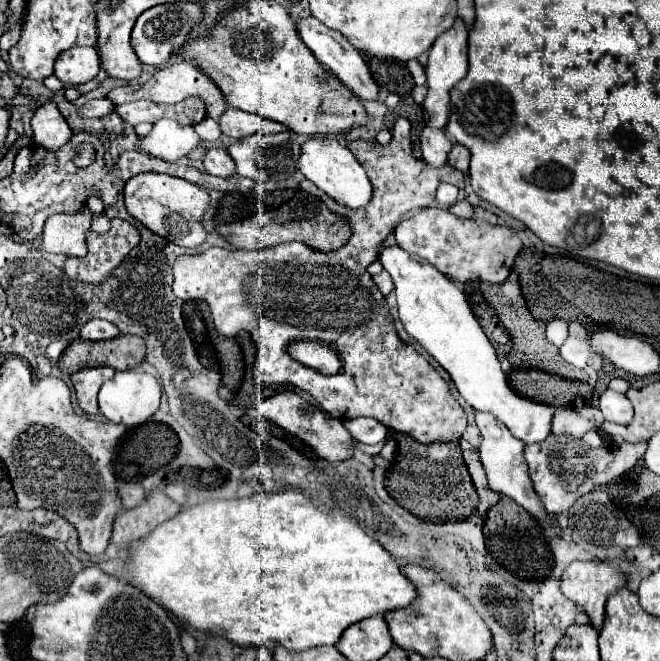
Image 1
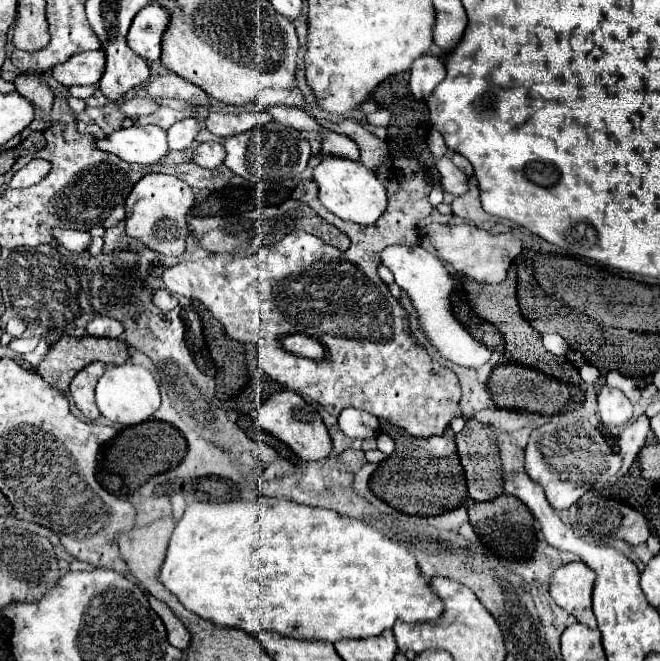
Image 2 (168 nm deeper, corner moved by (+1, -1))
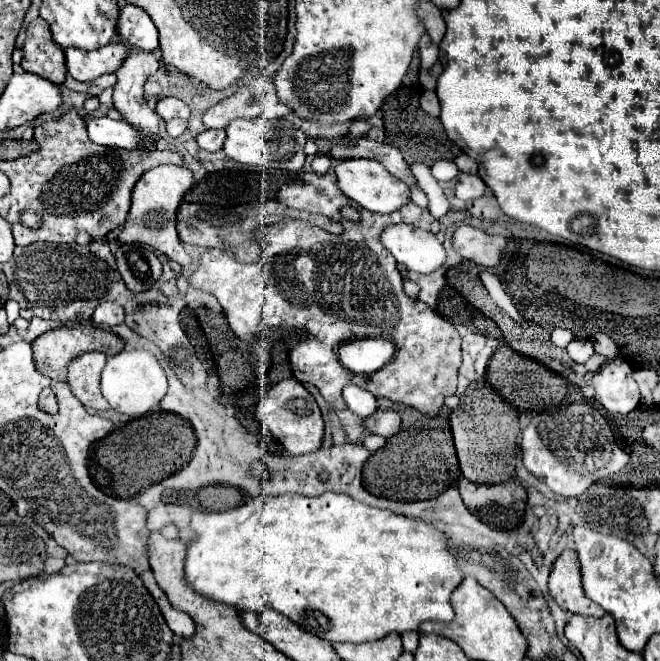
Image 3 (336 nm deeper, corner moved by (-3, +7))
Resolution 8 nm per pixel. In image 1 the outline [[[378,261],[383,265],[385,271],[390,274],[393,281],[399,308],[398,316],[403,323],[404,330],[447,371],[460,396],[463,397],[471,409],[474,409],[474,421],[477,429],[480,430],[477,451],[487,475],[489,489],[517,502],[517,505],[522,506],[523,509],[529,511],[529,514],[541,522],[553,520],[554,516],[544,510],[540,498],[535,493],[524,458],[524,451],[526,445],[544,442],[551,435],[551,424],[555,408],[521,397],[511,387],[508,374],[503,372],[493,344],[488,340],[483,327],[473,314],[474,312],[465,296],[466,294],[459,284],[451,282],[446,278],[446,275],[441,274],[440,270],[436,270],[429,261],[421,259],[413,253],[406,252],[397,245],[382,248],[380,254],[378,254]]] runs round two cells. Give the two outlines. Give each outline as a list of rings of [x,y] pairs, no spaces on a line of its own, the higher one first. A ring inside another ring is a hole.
[[[397,245],[380,250],[378,261],[393,281],[399,312],[407,334],[418,342],[451,376],[460,396],[474,409],[496,416],[526,445],[544,442],[552,433],[555,408],[521,397],[503,372],[497,352],[479,324],[463,288],[424,259]]]
[[[474,411],[474,421],[477,429],[480,430],[477,451],[487,475],[489,489],[517,502],[517,505],[522,506],[523,509],[529,511],[529,514],[541,522],[553,520],[554,516],[544,510],[540,498],[535,493],[533,483],[531,483],[529,469],[524,458],[526,444],[515,438],[509,432],[507,426],[500,422],[496,416],[490,415],[490,413]]]

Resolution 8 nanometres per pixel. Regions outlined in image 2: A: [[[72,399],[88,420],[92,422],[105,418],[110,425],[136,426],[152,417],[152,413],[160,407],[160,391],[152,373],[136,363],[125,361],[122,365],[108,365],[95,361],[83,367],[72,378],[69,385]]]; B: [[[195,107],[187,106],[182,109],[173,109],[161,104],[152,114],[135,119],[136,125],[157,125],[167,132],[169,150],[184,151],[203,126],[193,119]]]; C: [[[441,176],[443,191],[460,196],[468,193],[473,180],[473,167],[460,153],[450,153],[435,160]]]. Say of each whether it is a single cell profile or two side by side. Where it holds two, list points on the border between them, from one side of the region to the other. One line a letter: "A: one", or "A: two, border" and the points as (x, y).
A: two, border (107, 366), (97, 380), (94, 389), (94, 402), (102, 416)
B: two, border (192, 118), (182, 118), (166, 131)
C: two, border (450, 154), (450, 159), (472, 179)

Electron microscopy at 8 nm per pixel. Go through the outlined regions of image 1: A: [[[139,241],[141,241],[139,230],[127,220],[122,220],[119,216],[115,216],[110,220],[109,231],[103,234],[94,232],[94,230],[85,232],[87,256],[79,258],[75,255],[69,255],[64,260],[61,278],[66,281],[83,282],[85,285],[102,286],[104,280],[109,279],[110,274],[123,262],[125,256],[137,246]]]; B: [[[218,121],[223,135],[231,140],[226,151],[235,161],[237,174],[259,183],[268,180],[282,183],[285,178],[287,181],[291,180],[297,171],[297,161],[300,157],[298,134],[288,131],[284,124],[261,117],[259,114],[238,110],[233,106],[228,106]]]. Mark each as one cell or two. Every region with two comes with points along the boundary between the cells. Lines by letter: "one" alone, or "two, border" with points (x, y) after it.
A: one
B: two, border (287, 131), (278, 133), (257, 132), (231, 140)

